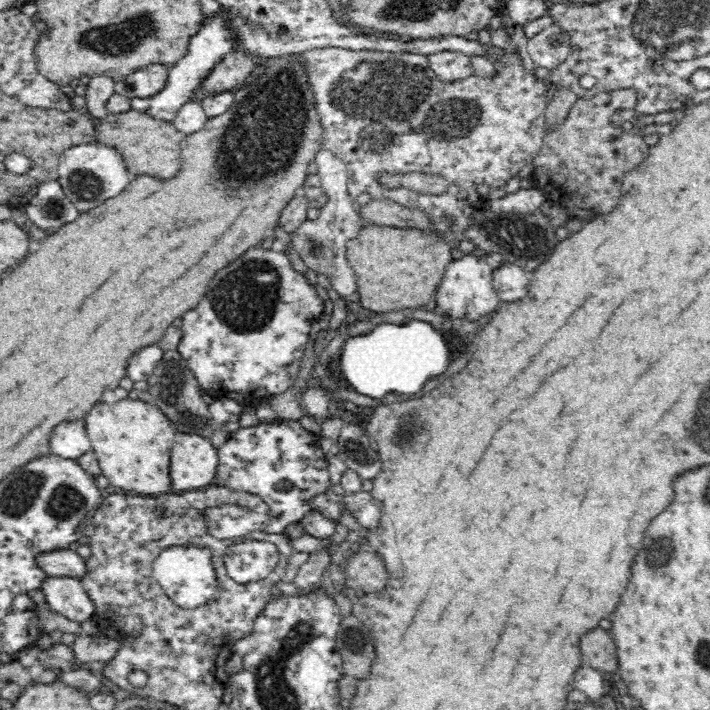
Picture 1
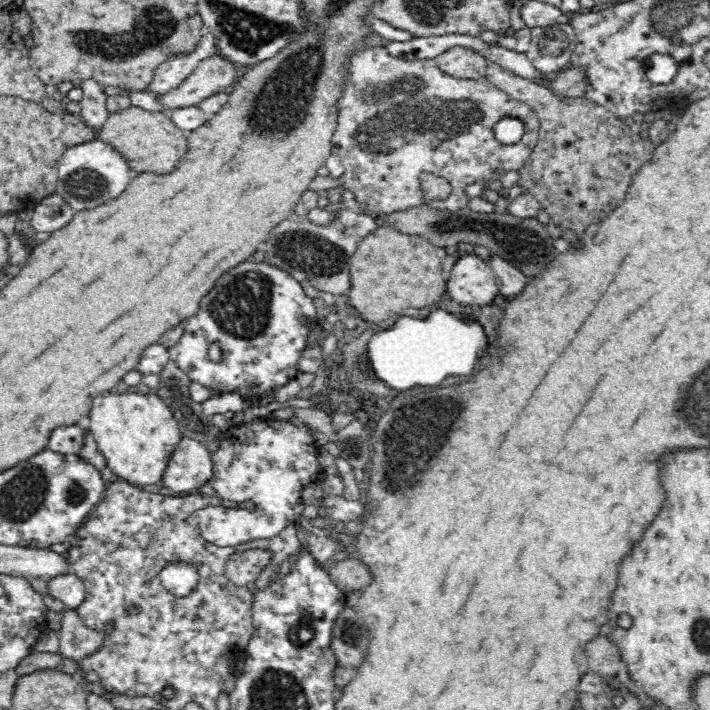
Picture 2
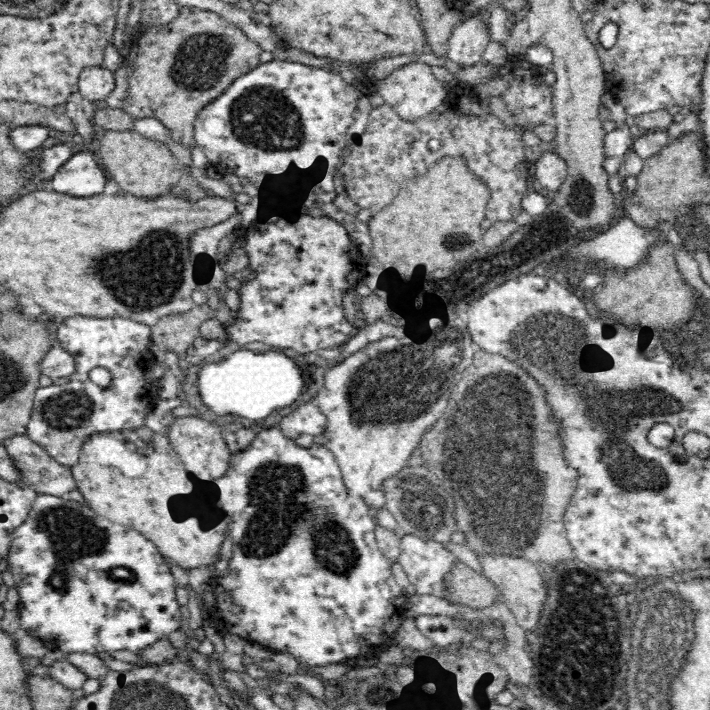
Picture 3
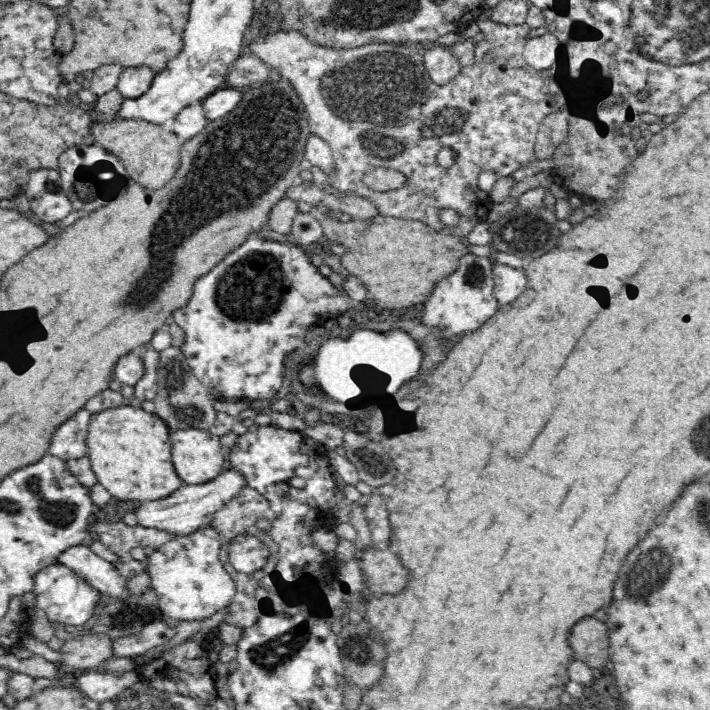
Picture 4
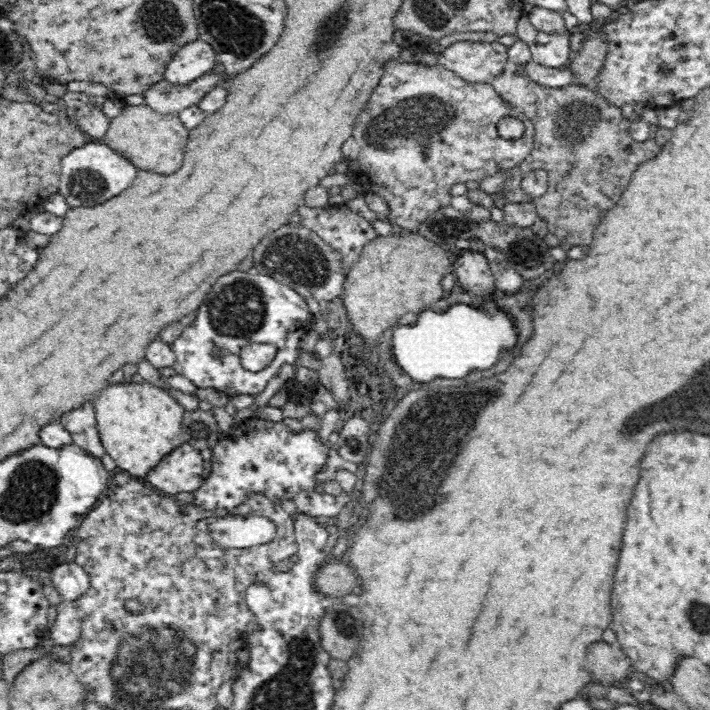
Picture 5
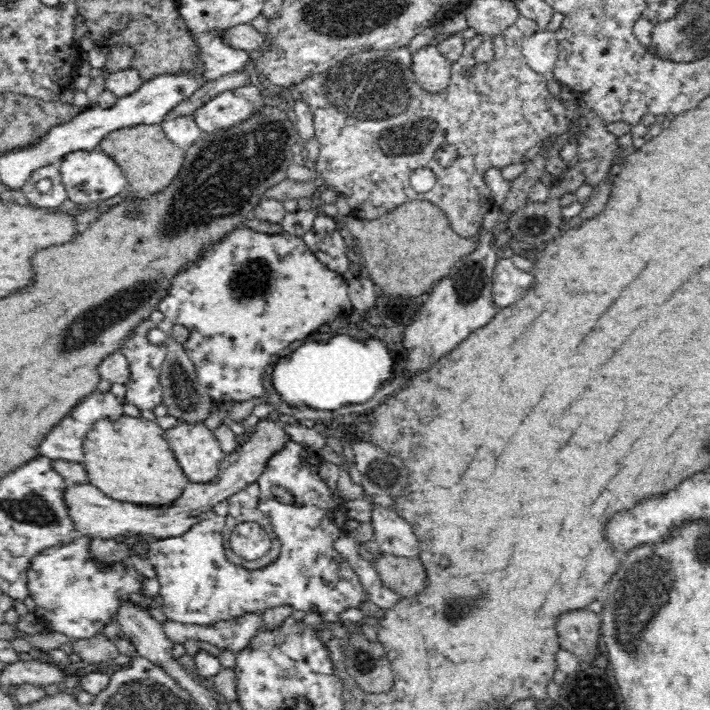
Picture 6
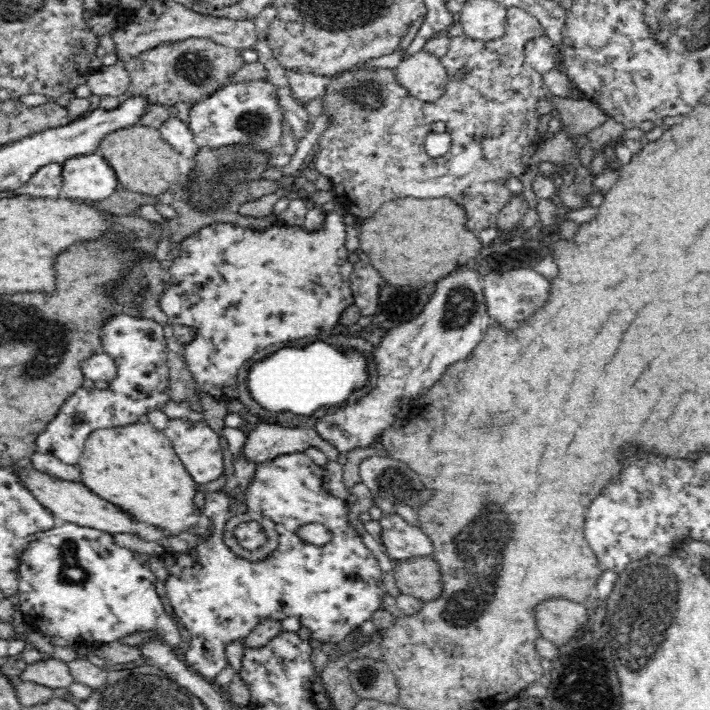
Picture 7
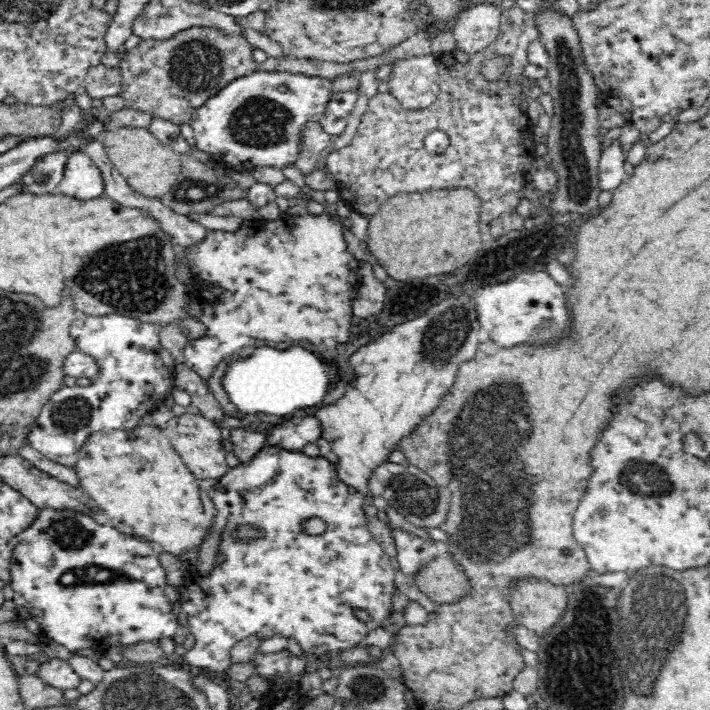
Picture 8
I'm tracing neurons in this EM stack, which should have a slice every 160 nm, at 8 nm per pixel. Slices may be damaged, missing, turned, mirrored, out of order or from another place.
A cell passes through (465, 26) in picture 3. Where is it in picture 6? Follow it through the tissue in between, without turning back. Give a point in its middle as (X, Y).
(488, 16)

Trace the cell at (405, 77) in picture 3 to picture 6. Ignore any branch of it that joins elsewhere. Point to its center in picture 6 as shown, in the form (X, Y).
(432, 71)

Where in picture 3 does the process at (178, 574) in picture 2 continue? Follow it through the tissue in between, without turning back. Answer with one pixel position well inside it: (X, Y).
(305, 578)

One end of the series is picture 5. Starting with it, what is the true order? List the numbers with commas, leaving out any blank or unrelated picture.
5, 2, 1, 4, 6, 7, 8, 3

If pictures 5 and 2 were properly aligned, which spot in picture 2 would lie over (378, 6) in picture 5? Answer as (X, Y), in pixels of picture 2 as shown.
(378, 6)

